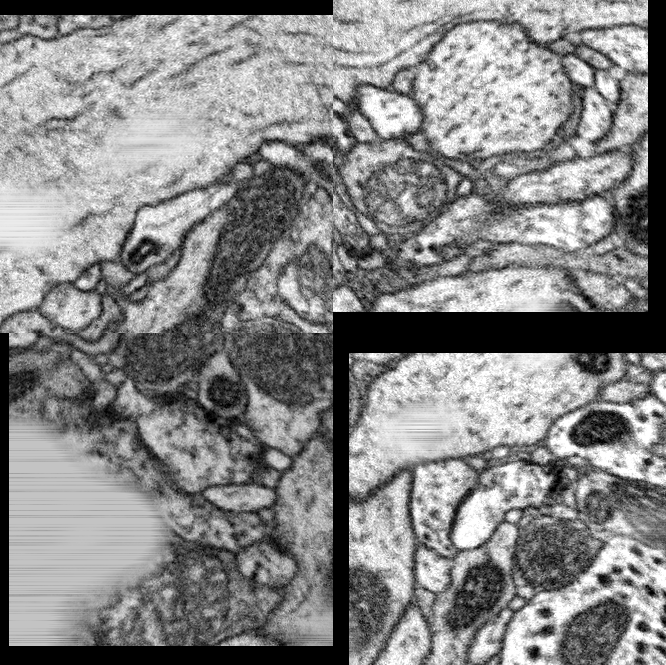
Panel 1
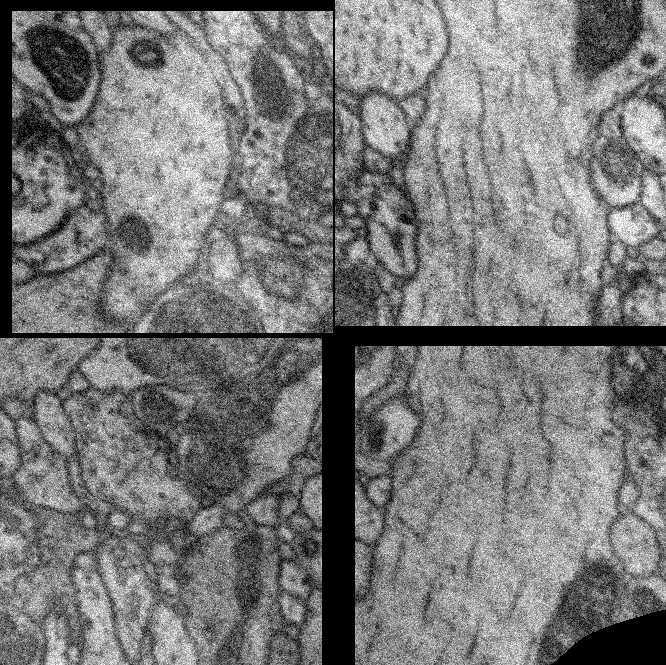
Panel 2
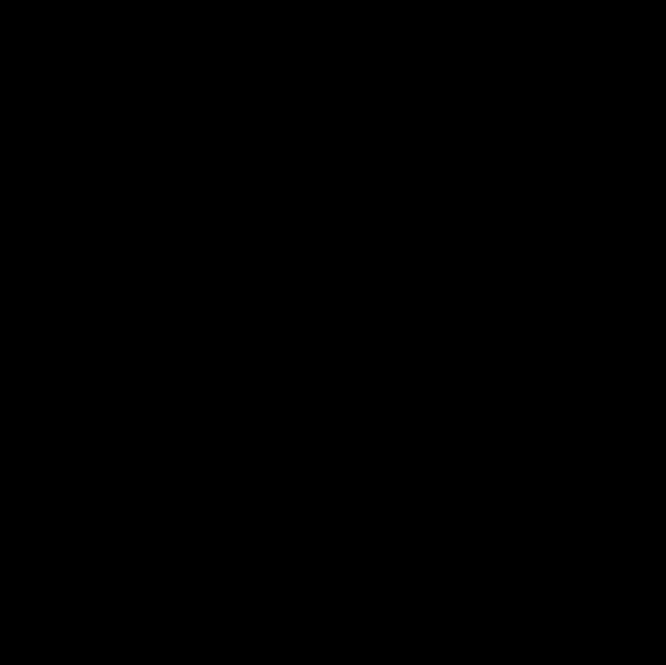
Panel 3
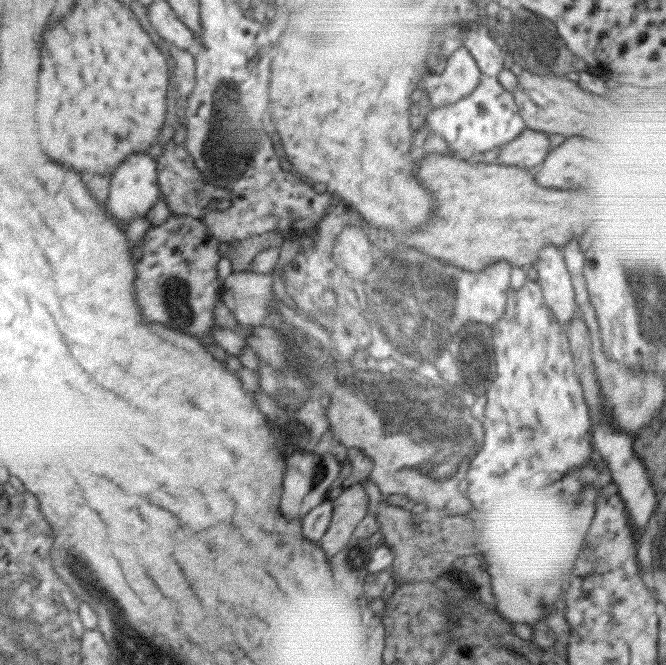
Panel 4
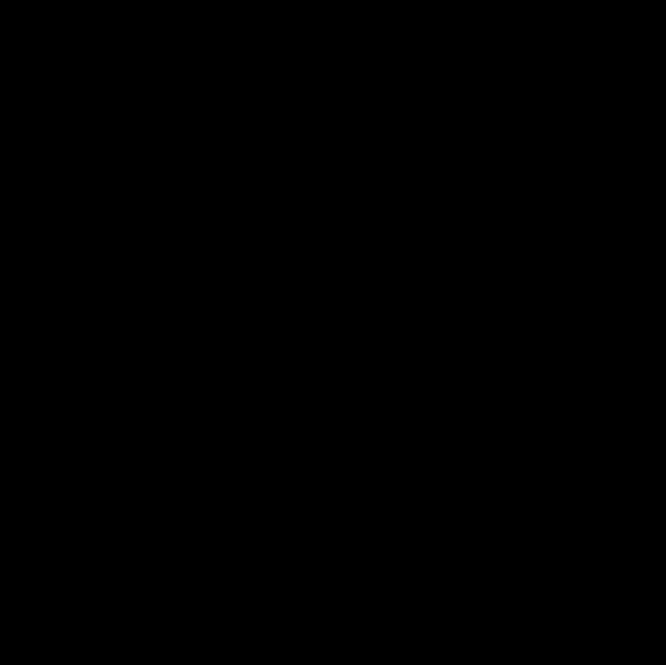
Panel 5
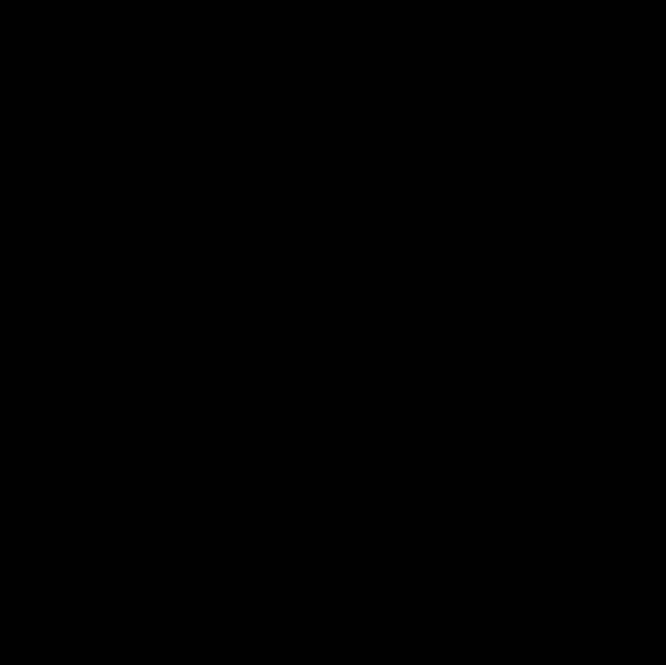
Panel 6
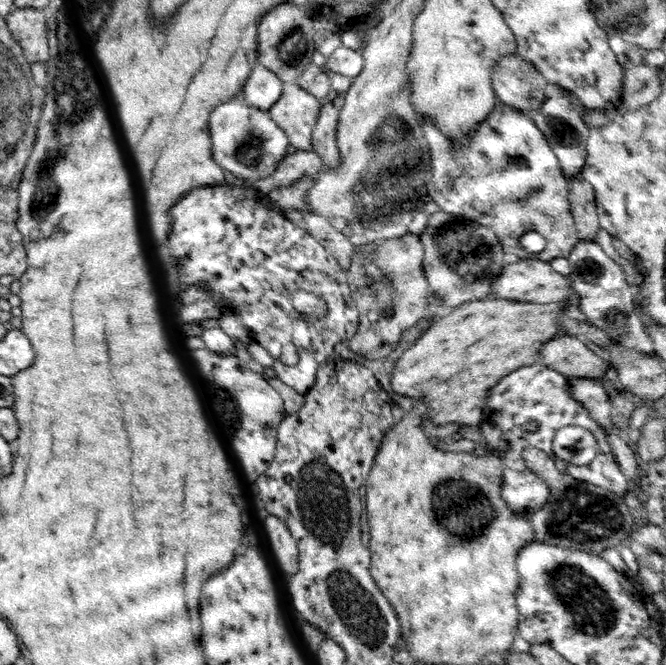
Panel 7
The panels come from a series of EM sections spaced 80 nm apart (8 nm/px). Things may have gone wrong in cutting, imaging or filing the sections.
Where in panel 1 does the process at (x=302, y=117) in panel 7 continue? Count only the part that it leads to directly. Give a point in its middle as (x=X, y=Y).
(x=74, y=310)

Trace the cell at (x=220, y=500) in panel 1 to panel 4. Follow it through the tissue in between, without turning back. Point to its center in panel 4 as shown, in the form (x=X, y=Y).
(x=551, y=276)

